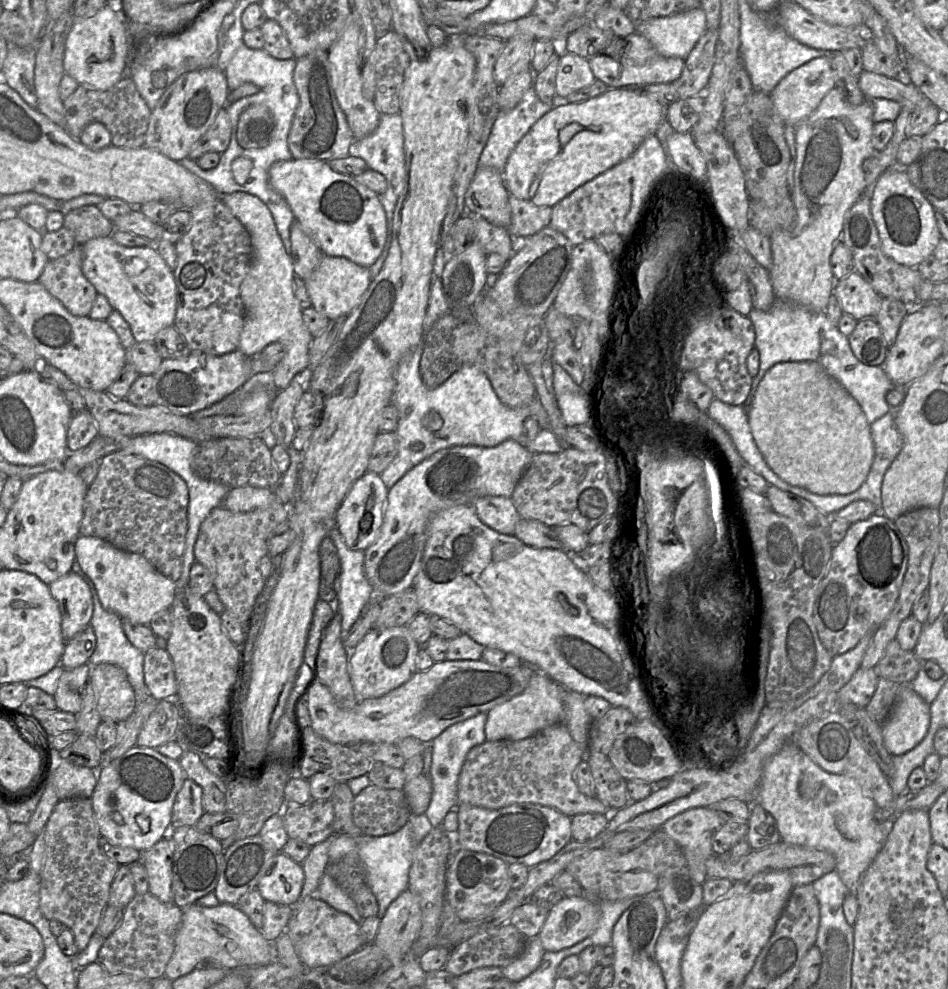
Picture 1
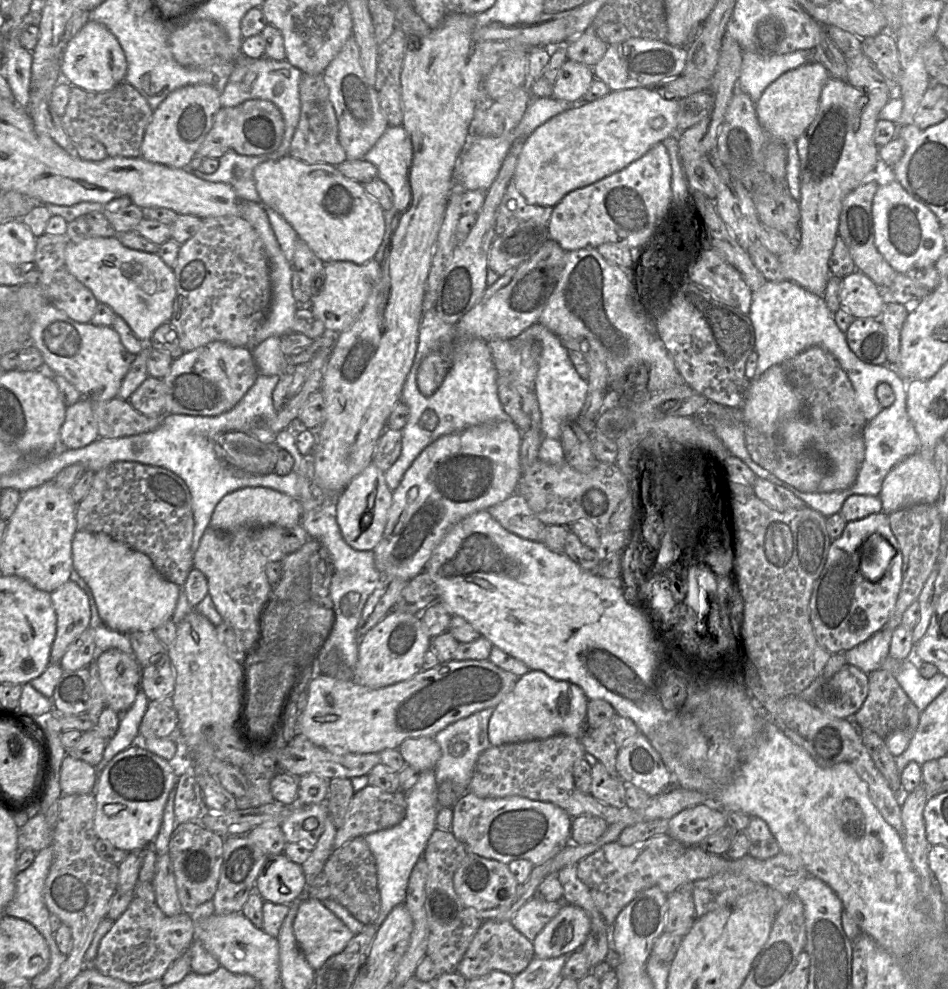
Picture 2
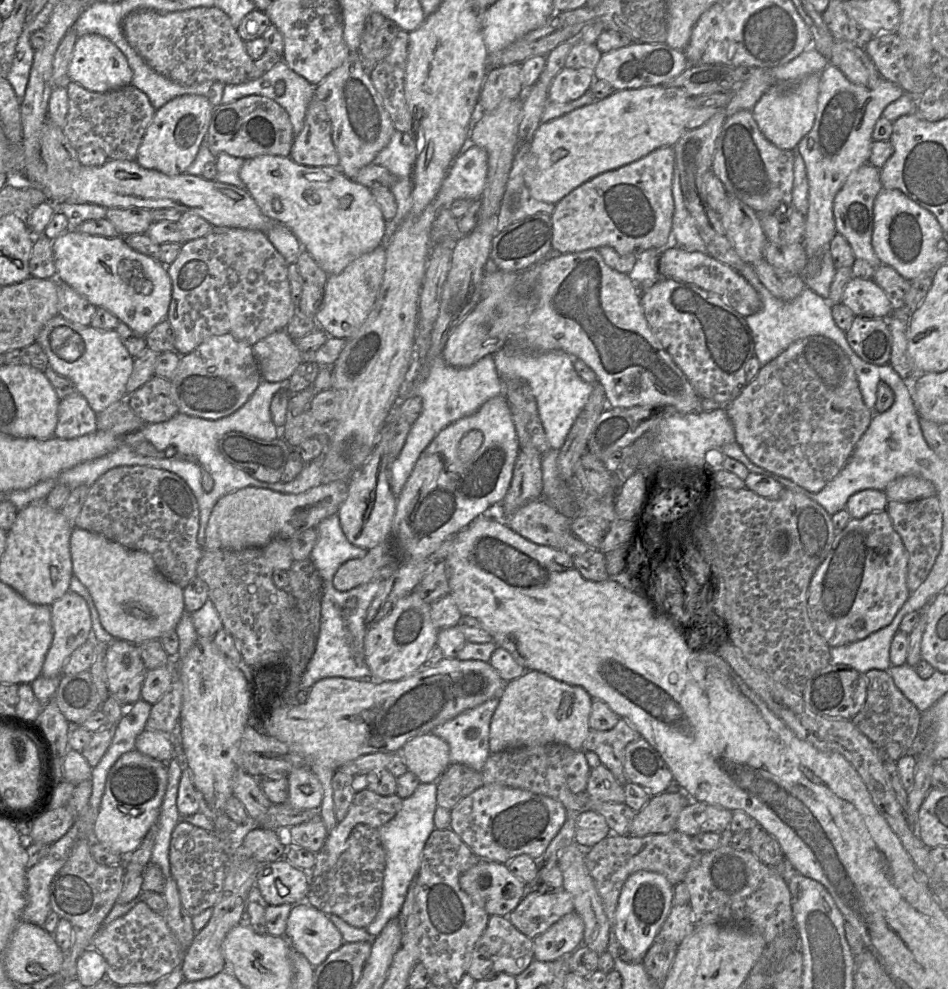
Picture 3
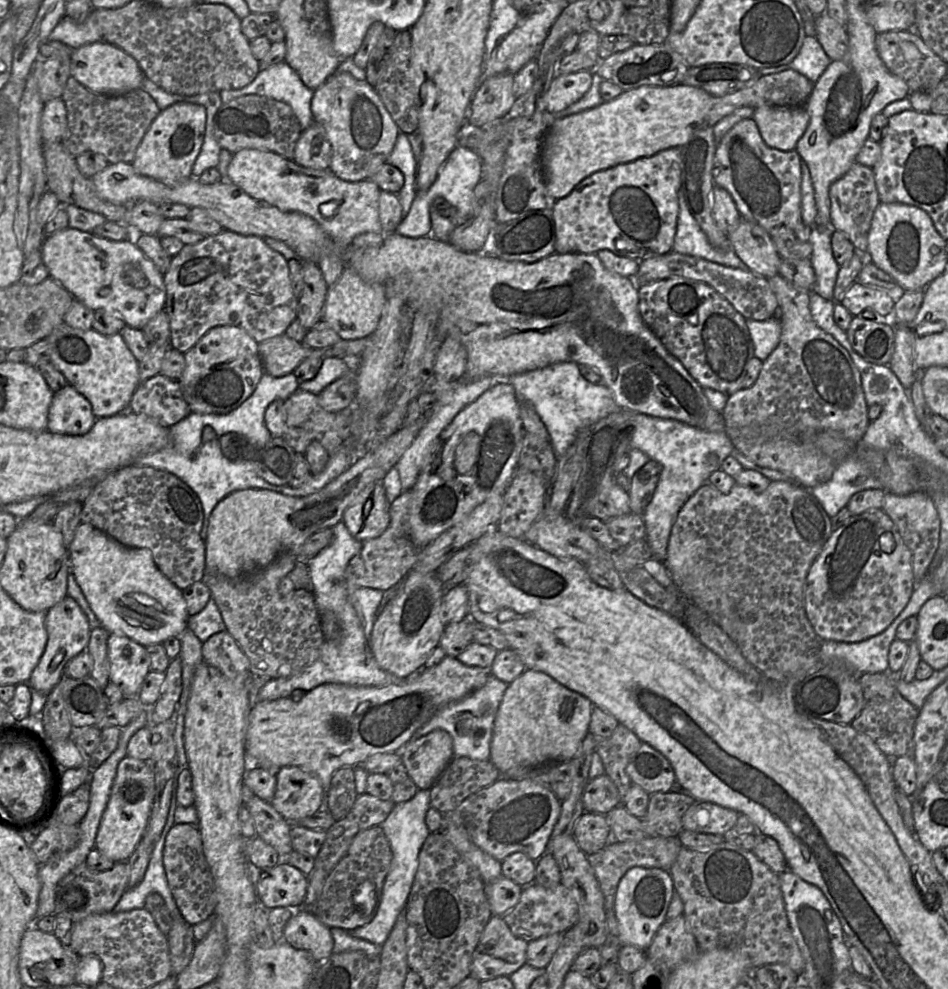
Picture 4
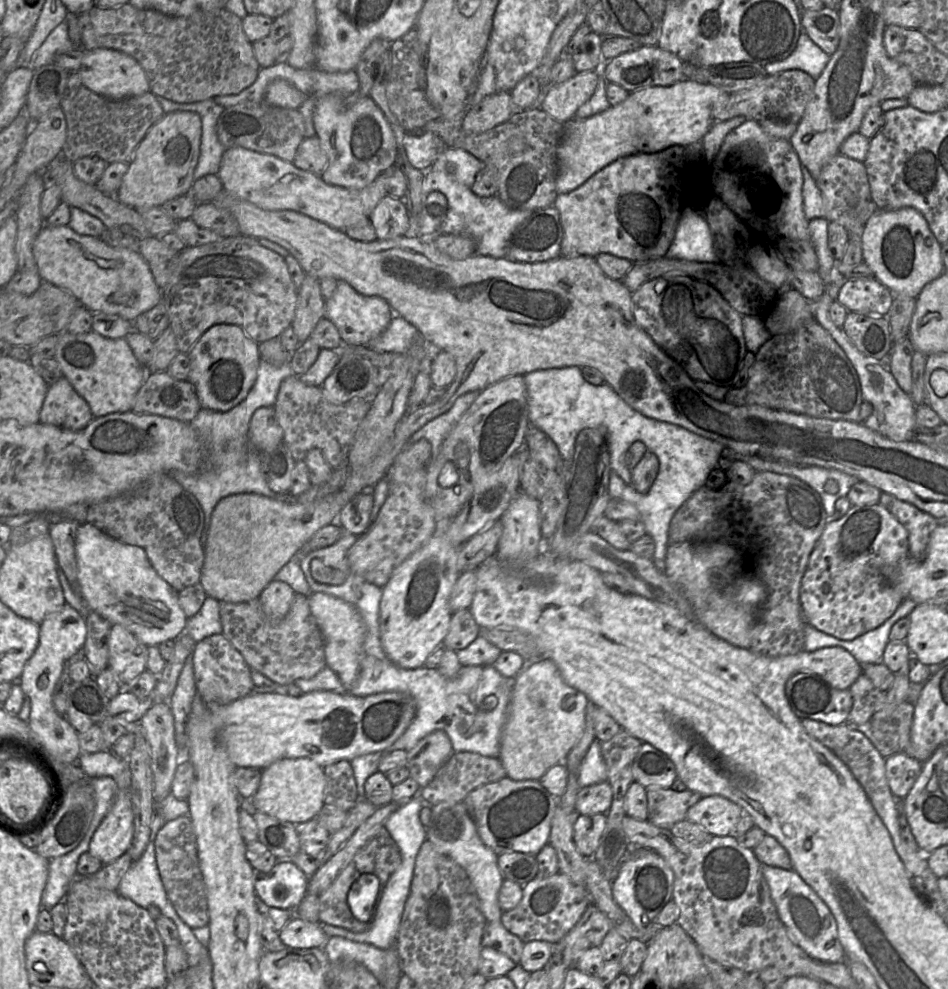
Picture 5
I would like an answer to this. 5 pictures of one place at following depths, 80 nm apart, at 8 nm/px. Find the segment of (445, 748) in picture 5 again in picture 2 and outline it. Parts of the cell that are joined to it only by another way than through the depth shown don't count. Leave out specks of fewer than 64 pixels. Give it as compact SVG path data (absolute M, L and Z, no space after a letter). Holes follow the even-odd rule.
M434 737L408 738L398 747L407 765L417 771L434 770L441 757L441 749Z

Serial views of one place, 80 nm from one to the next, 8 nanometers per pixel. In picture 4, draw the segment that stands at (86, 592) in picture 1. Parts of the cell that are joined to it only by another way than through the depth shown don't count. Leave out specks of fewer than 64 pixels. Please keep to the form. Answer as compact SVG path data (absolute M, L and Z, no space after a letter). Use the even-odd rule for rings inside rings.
M69 596L54 605L45 614L48 639L45 650L31 673L28 685L32 690L48 695L63 677L68 662L86 650L92 629L81 607Z

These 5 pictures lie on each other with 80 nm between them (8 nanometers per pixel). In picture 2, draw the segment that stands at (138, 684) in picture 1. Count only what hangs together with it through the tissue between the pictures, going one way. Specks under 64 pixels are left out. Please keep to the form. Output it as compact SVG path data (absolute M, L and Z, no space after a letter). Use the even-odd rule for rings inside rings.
M74 568L71 570L70 580L78 584L78 586L87 594L89 599L91 611L89 627L94 631L94 641L96 644L94 660L96 660L103 652L113 648L119 649L127 654L135 655L127 633L113 630L102 621L91 588Z

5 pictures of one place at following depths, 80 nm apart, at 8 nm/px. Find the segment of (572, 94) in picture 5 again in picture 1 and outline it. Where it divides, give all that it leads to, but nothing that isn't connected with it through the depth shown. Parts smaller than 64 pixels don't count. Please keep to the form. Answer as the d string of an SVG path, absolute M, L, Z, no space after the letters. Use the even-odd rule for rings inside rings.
M558 50L560 62L555 81L555 92L559 98L566 98L595 81L587 59L576 54Z

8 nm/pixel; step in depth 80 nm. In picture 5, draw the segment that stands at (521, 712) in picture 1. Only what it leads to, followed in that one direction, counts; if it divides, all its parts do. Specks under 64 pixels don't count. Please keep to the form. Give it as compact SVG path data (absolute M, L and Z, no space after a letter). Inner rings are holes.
M550 659L526 663L516 676L513 686L507 718L502 730L499 759L503 764L507 777L515 781L539 780L545 772L565 760L572 748L583 735L586 725L586 714L591 703L584 693L569 686Z

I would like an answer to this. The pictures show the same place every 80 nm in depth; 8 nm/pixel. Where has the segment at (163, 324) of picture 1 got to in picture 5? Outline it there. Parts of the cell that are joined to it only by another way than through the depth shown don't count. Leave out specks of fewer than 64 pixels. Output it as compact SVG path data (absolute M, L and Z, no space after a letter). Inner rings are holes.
M45 223L34 242L33 255L42 281L68 291L92 313L116 314L133 323L138 315L162 300L162 290L156 285L148 264L139 252L111 247L99 237L76 233L68 225L49 226Z

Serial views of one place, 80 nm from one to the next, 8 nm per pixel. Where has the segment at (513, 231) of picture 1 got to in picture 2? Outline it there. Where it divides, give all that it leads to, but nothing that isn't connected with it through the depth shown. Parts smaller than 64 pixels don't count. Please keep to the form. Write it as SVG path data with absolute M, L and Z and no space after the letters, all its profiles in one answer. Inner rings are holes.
M512 178L498 208L495 232L502 235L511 232L521 223L534 221L548 223L553 207L530 204L519 192Z

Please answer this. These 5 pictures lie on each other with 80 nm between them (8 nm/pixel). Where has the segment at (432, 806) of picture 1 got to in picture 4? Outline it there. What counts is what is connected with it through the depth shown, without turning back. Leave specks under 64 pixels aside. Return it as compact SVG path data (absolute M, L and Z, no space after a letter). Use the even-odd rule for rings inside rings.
M491 674L481 688L441 709L414 733L412 739L420 738L434 730L444 730L453 740L454 757L489 760L494 720L508 685Z

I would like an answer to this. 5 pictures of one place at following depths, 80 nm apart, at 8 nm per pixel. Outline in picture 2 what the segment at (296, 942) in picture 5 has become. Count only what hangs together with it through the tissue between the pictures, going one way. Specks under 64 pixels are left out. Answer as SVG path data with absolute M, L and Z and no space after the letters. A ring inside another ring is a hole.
M313 898L300 903L293 922L293 932L298 947L314 971L321 968L330 957L342 952L355 936L341 919L321 901Z

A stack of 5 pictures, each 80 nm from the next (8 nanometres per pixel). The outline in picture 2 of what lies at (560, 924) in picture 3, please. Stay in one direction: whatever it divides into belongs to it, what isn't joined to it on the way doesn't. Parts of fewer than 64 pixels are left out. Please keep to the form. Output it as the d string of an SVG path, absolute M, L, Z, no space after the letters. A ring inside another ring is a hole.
M565 903L560 911L536 935L534 955L556 958L582 948L591 930L591 918L580 907Z

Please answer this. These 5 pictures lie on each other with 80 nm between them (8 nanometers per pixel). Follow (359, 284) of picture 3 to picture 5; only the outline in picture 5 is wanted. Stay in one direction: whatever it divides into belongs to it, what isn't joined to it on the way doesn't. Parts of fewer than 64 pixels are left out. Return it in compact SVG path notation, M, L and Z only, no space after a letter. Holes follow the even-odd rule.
M338 281L333 295L326 300L325 317L336 326L346 345L366 346L388 327L395 315L386 300L362 295L345 281Z

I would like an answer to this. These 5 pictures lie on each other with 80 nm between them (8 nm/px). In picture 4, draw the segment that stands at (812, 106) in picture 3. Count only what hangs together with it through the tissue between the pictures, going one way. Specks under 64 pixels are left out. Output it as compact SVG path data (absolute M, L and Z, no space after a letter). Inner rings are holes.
M805 105L760 106L754 110L752 119L756 122L764 142L769 147L781 151L794 150L809 124L809 114Z

